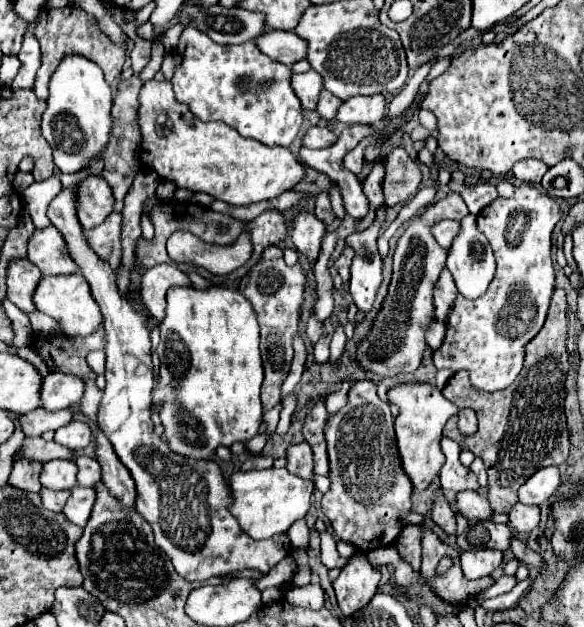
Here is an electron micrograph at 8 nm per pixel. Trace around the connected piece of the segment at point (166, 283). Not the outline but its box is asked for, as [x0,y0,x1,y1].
[140,263,192,319]

